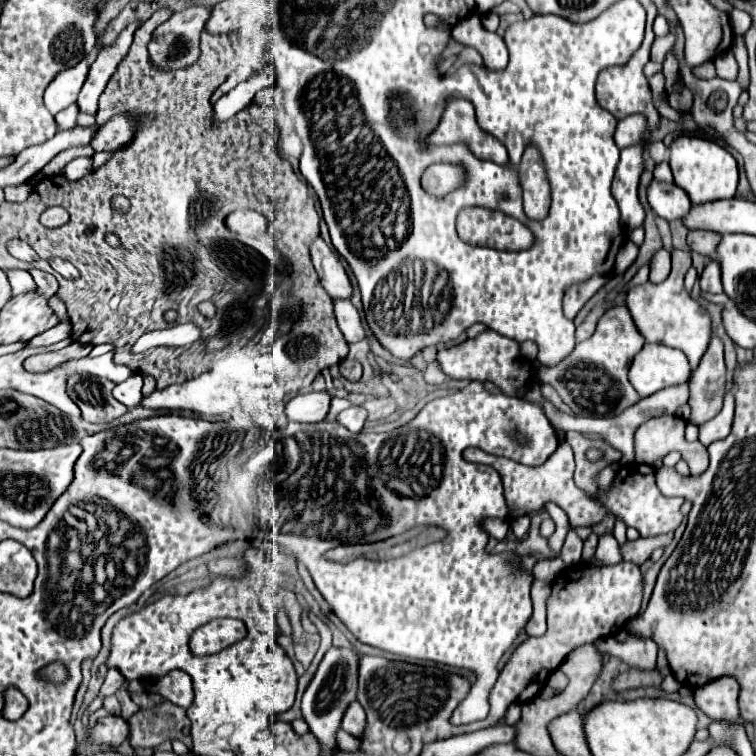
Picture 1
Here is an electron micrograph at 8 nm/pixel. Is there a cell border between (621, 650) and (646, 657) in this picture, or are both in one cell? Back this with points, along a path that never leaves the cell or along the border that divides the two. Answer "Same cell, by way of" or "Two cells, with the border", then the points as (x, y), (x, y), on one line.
Same cell, by way of (633, 652)

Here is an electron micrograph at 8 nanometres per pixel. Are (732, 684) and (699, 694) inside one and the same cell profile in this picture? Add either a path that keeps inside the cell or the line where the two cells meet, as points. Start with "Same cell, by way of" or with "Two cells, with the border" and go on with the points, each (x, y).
Same cell, by way of (715, 693)

